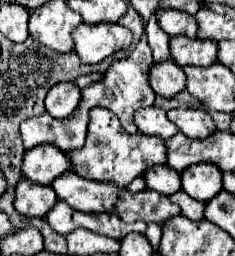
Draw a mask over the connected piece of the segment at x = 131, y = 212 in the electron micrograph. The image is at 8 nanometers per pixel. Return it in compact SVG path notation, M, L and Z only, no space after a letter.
M72 171L62 175L62 177L58 177L58 179L54 179L52 189L56 191L56 195L62 201L66 201L76 211L82 211L82 213L114 213L114 215L118 215L126 223L144 221L144 223L164 225L170 217L180 213L178 205L174 205L166 195L156 193L152 189L144 189L144 191L132 193L126 187L120 187L116 183L110 183L110 181L104 181L104 183L100 183L100 181L86 181L84 177L76 175Z

